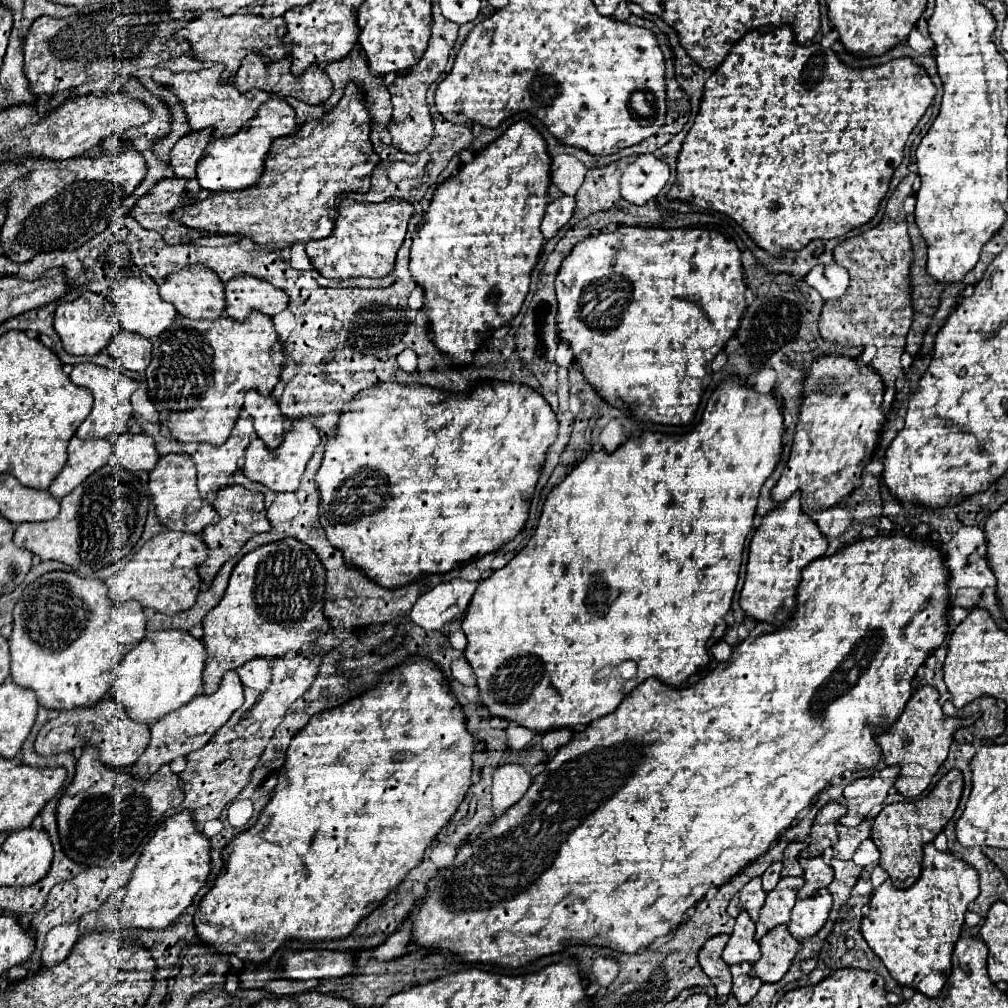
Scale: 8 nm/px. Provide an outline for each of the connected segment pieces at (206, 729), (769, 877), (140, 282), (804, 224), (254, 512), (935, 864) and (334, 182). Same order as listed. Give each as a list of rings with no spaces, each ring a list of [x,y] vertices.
[[[231,669],[223,675],[219,689],[213,695],[195,695],[189,703],[163,715],[151,727],[151,741],[143,751],[143,755],[137,759],[137,763],[133,763],[129,773],[137,779],[145,779],[145,777],[151,777],[161,765],[171,763],[175,757],[185,757],[187,753],[201,749],[241,705],[243,705],[243,683],[239,681],[237,671]]]
[[[777,861],[777,863],[771,863],[769,869],[761,875],[761,879],[763,879],[763,889],[765,889],[765,891],[771,891],[771,889],[777,885],[777,881],[781,879],[781,869],[783,869],[783,863]]]
[[[135,275],[119,277],[109,289],[109,301],[113,303],[113,307],[117,311],[121,329],[139,333],[139,335],[143,335],[147,339],[157,337],[157,333],[163,333],[171,325],[171,321],[177,317],[177,311],[173,309],[173,305],[169,305],[167,301],[163,301],[159,297],[157,283],[153,279],[149,279],[149,275],[143,275],[143,277],[135,277]]]
[[[789,25],[769,31],[769,33],[755,33],[755,31],[745,33],[745,37],[741,37],[741,41],[737,41],[731,47],[729,57],[713,71],[713,75],[705,83],[701,107],[699,107],[693,127],[689,129],[689,133],[683,141],[681,151],[679,151],[677,179],[671,185],[671,191],[667,197],[689,201],[703,209],[715,209],[719,213],[733,217],[759,247],[763,247],[767,253],[771,253],[775,257],[783,255],[785,249],[799,251],[813,239],[841,237],[847,231],[865,225],[877,213],[879,203],[889,189],[893,171],[899,167],[899,163],[903,159],[903,147],[905,147],[909,133],[919,123],[925,109],[931,105],[933,95],[937,93],[937,87],[933,85],[933,81],[927,75],[927,71],[923,69],[923,65],[915,63],[911,57],[899,57],[885,65],[869,67],[869,69],[871,69],[871,73],[865,75],[867,69],[847,67],[833,49],[825,49],[819,43],[799,45],[795,41],[793,29]]]
[[[227,485],[221,487],[215,495],[213,501],[215,511],[219,513],[219,521],[213,525],[207,525],[201,533],[207,549],[209,549],[209,557],[205,563],[199,565],[199,575],[201,579],[207,583],[217,575],[217,569],[221,569],[221,565],[231,559],[241,547],[243,543],[253,535],[253,533],[261,533],[261,531],[269,531],[271,525],[265,517],[265,507],[263,507],[263,493],[259,491],[249,491],[243,485]]]
[[[927,843],[917,883],[899,891],[887,879],[877,887],[869,901],[871,911],[861,921],[861,933],[899,985],[913,987],[927,997],[937,997],[951,973],[951,953],[963,929],[963,915],[977,893],[977,871],[951,853],[941,853],[933,843]]]
[[[351,81],[345,87],[341,101],[331,111],[327,111],[321,117],[321,121],[311,119],[311,121],[303,123],[295,135],[291,133],[291,135],[285,135],[285,137],[279,137],[277,141],[273,141],[273,145],[267,153],[267,159],[265,159],[265,173],[257,185],[253,185],[251,189],[235,191],[235,193],[229,193],[229,191],[213,193],[203,201],[175,209],[173,219],[181,221],[187,227],[201,229],[201,231],[229,233],[229,235],[239,233],[239,235],[251,237],[255,243],[265,245],[265,247],[267,247],[267,243],[273,243],[275,249],[283,249],[297,241],[307,243],[313,239],[329,237],[329,233],[333,229],[333,219],[335,219],[333,199],[339,193],[349,193],[349,191],[367,193],[371,187],[369,177],[371,177],[373,169],[381,163],[381,159],[377,157],[377,153],[373,149],[369,135],[371,135],[371,115],[369,115],[367,97],[365,97],[363,89]]]

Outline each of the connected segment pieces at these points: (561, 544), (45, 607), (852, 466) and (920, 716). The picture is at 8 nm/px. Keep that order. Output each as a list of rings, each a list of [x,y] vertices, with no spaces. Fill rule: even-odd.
[[[731,375],[723,379],[711,393],[703,411],[703,419],[693,431],[683,435],[645,431],[637,439],[627,439],[613,453],[607,453],[603,449],[591,451],[579,465],[575,465],[573,471],[563,479],[563,483],[553,487],[553,491],[547,495],[539,525],[527,545],[503,569],[497,569],[487,579],[479,581],[477,591],[465,611],[461,623],[463,633],[467,635],[465,657],[475,669],[481,701],[489,709],[489,713],[517,721],[519,725],[537,733],[561,727],[589,725],[591,721],[613,713],[619,703],[645,679],[655,677],[667,685],[679,687],[691,673],[705,667],[711,659],[707,641],[713,637],[713,633],[717,635],[717,639],[721,639],[721,633],[725,629],[725,615],[729,613],[739,579],[743,545],[753,525],[759,489],[779,463],[783,431],[783,415],[775,395],[757,393],[755,387],[743,385],[739,377]]]
[[[49,571],[21,591],[13,609],[11,679],[33,689],[47,709],[95,705],[113,685],[117,663],[145,637],[145,615],[137,601],[113,603],[101,579]]]
[[[849,357],[817,359],[813,363],[813,369],[809,369],[803,383],[803,403],[799,411],[799,423],[795,429],[791,457],[771,491],[771,499],[787,501],[795,491],[801,491],[801,497],[805,501],[803,513],[807,515],[815,515],[831,505],[837,505],[841,499],[845,499],[853,491],[855,481],[861,477],[865,461],[871,457],[873,449],[877,447],[879,433],[885,423],[885,415],[881,413],[883,391],[885,387],[881,377],[865,363],[857,365],[855,359],[849,359]]]
[[[931,685],[919,687],[907,701],[901,717],[877,741],[883,751],[885,763],[897,765],[901,769],[901,775],[895,781],[895,789],[907,799],[915,799],[927,789],[931,777],[937,773],[939,765],[947,759],[949,747],[953,743],[953,733],[974,723],[973,719],[969,718],[945,717],[937,699],[939,693],[935,687]]]

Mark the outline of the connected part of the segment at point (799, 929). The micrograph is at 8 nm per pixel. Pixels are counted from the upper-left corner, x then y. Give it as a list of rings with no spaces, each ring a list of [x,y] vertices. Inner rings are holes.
[[[827,889],[817,891],[813,897],[797,899],[791,921],[787,925],[789,933],[797,941],[803,941],[803,939],[815,935],[825,925],[831,905],[833,905],[833,897]]]

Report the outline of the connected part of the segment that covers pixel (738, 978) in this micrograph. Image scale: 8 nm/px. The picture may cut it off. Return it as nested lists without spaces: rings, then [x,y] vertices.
[[[735,963],[731,967],[731,975],[733,975],[733,995],[735,999],[745,1005],[749,999],[753,999],[761,987],[761,979],[749,975],[751,973],[751,965],[749,963]]]

